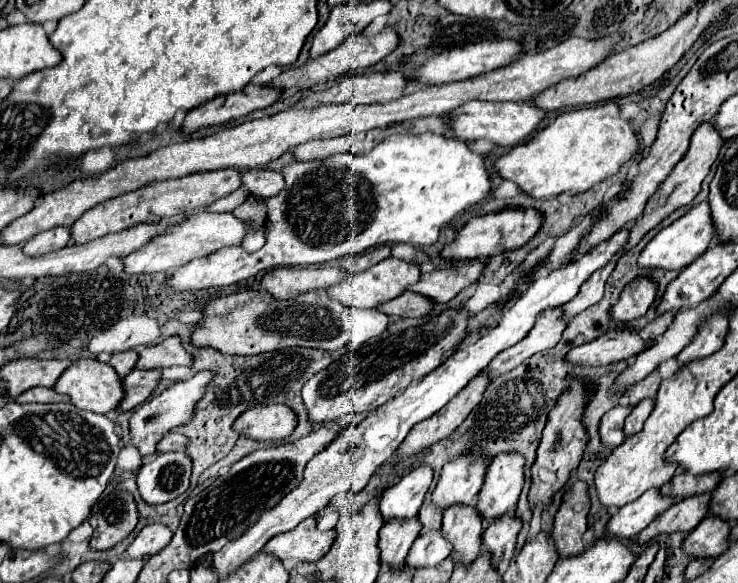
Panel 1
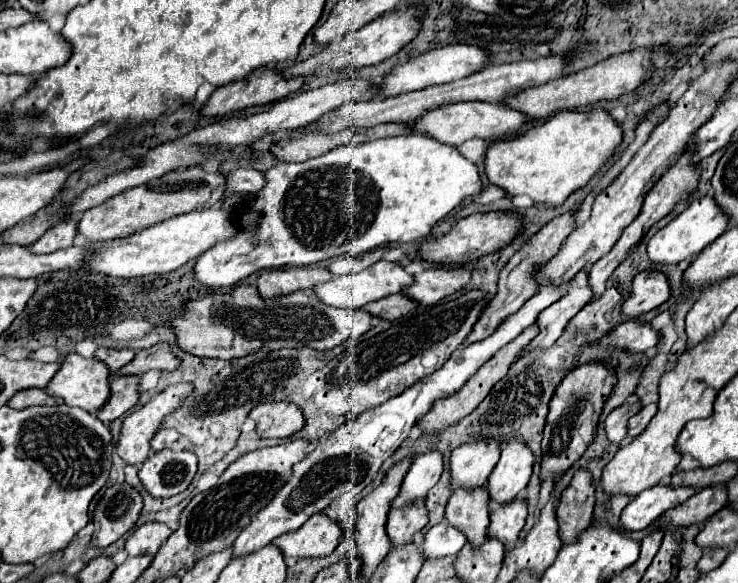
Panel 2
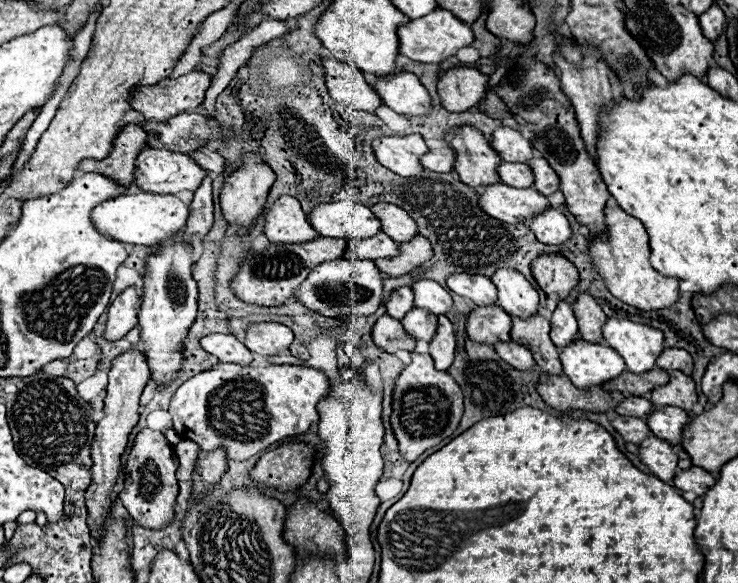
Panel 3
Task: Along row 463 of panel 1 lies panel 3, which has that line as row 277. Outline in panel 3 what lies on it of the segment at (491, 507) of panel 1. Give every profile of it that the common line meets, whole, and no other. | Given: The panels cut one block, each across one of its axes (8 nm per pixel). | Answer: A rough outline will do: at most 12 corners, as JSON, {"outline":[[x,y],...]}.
{"outline":[[496,270],[498,306],[518,318],[536,314],[540,298],[516,270]]}

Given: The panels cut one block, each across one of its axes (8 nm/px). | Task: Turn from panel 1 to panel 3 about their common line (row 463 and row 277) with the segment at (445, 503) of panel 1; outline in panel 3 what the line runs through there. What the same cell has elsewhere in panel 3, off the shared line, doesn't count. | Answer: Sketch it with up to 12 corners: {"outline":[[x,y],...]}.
{"outline":[[452,274],[446,284],[476,306],[496,306],[486,276]]}

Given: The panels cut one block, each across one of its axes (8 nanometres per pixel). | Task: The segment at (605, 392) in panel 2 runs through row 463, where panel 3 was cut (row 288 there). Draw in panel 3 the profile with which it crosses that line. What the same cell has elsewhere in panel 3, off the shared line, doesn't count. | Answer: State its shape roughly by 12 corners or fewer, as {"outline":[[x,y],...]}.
{"outline":[[556,254],[532,262],[546,294],[568,298],[580,280],[574,264]]}

